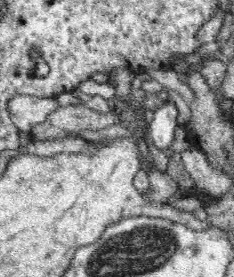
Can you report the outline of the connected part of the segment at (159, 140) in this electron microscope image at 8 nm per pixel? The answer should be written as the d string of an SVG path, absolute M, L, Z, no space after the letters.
M166 99L166 103L159 107L153 114L149 123L148 132L153 140L153 145L162 152L171 151L171 145L175 139L175 127L177 127L177 105L180 102L172 102Z

